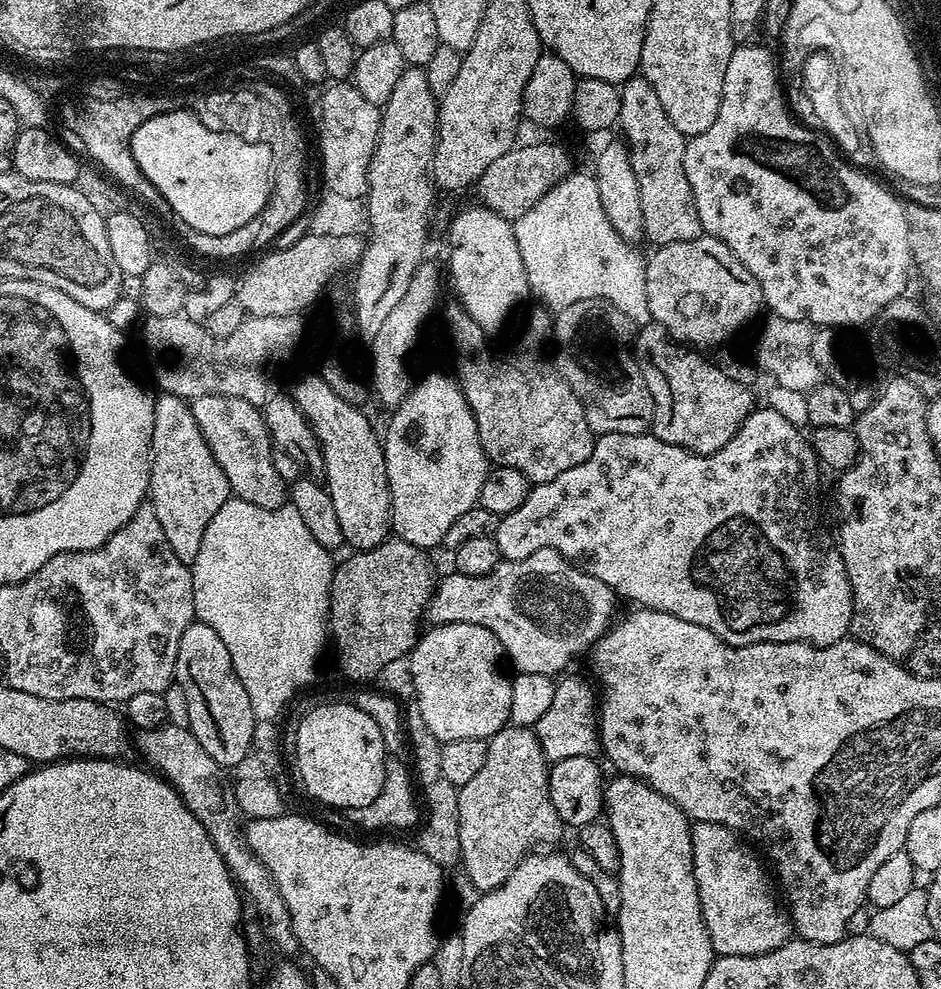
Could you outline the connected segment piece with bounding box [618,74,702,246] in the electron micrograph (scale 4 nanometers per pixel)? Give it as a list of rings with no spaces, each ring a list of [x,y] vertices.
[[[637,74],[630,80],[623,81],[620,88],[620,119],[623,139],[630,145],[634,174],[642,194],[642,218],[644,235],[652,246],[690,242],[702,234],[698,206],[694,206],[694,194],[690,182],[686,182],[686,138],[670,122],[654,86]]]

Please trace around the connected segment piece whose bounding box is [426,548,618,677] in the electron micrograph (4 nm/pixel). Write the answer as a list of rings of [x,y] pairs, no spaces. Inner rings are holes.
[[[547,548],[530,554],[530,558],[504,560],[490,574],[485,576],[467,576],[455,570],[445,580],[441,579],[435,587],[432,600],[428,604],[426,620],[429,625],[470,622],[486,626],[494,638],[498,638],[503,655],[513,664],[516,672],[526,674],[546,674],[555,677],[556,672],[563,673],[575,656],[589,651],[592,645],[612,627],[617,615],[616,593],[598,578],[594,578],[583,567],[575,568],[573,561],[560,552]]]

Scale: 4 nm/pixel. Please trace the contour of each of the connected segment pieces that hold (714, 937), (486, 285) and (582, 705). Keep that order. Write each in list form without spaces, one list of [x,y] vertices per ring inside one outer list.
[[[714,822],[692,824],[692,873],[698,886],[704,925],[716,956],[766,954],[785,944],[794,932],[789,913],[772,893],[772,884],[760,865],[761,857],[756,857],[747,846],[731,828]]]
[[[475,207],[462,209],[448,228],[448,240],[456,247],[448,260],[448,268],[456,279],[460,307],[478,322],[485,334],[492,334],[519,310],[524,299],[529,299],[530,289],[515,227],[494,210]]]
[[[567,676],[563,677],[564,681],[561,679],[557,683],[552,704],[534,725],[544,757],[550,762],[575,756],[595,757],[601,751],[598,708],[594,703],[594,696],[592,700],[593,685],[588,685],[580,676]]]

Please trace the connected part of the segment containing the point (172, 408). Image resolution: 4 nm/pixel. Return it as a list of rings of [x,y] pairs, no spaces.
[[[160,394],[155,397],[154,434],[152,435],[152,454],[148,474],[148,496],[154,506],[154,514],[158,514],[158,522],[162,522],[162,530],[166,534],[166,542],[170,542],[170,550],[178,554],[183,564],[191,566],[198,558],[198,549],[202,546],[202,534],[206,534],[206,526],[210,526],[210,518],[222,510],[222,506],[232,496],[230,482],[226,482],[226,474],[222,474],[222,466],[210,454],[210,446],[206,446],[206,438],[202,438],[202,430],[198,430],[198,422],[194,422],[191,403],[183,396]]]

